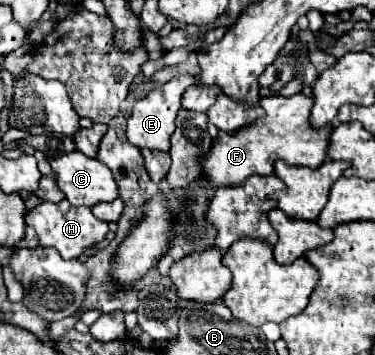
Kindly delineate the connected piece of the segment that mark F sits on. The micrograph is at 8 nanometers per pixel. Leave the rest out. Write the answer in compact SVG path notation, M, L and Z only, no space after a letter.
M294 94L288 98L286 96L262 98L260 104L266 116L260 118L260 122L246 126L244 130L240 130L240 134L220 134L214 140L210 154L206 154L204 158L204 174L212 184L212 190L218 190L218 186L240 184L252 174L268 176L272 174L276 160L308 168L322 166L326 160L326 150L334 126L328 124L322 128L312 128L310 124L312 102L314 100L304 94Z

